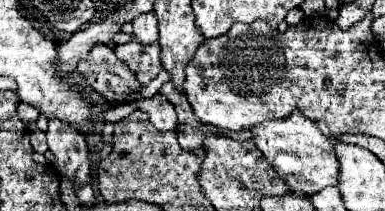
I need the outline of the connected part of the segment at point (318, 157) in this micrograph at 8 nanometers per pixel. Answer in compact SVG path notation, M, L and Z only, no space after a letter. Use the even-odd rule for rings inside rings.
M298 110L280 120L264 120L250 128L254 144L262 150L266 162L286 180L286 186L296 194L316 194L338 184L338 160L334 158L334 140L322 136L318 126L304 118Z

